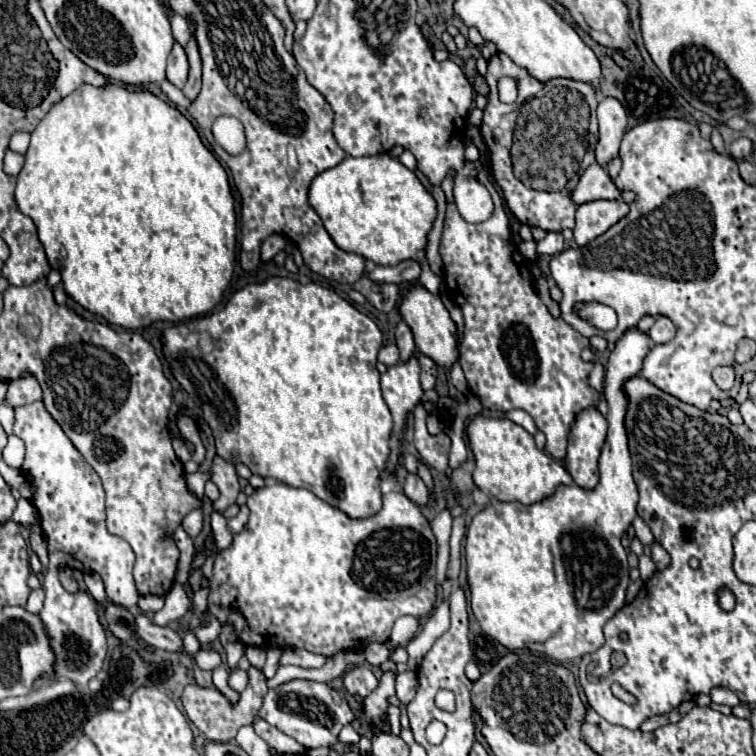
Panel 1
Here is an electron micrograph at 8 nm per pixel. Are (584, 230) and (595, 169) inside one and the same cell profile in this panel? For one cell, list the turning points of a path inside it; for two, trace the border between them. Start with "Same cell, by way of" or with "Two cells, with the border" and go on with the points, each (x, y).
Two cells, with the border (576, 206), (581, 206), (585, 203), (590, 203), (593, 201), (615, 200), (621, 198)

